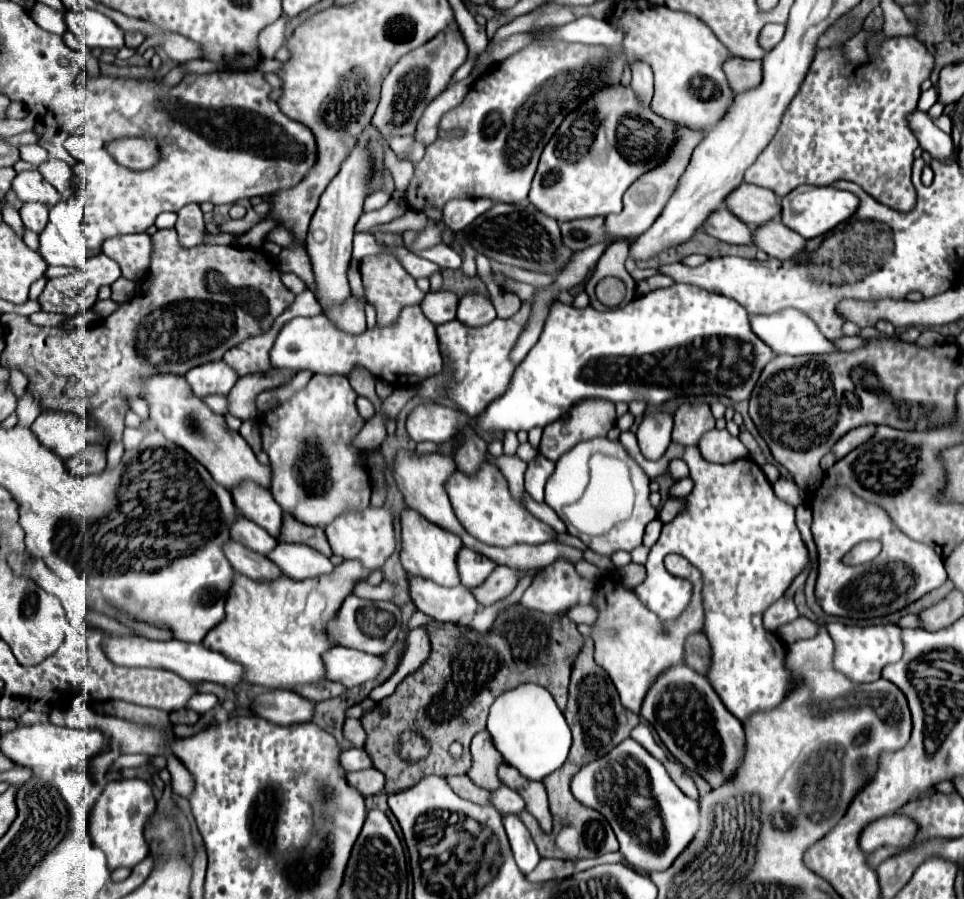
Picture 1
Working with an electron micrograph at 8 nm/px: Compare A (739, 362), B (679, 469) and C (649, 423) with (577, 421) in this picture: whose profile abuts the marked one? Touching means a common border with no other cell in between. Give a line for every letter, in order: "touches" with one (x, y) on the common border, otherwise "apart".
A: touches (576, 403)
B: apart
C: apart

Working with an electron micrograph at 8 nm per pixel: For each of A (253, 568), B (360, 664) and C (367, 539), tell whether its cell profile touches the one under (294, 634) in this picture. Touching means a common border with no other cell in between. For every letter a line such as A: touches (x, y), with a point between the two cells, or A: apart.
A: touches (257, 579)
B: touches (323, 662)
C: touches (359, 563)

